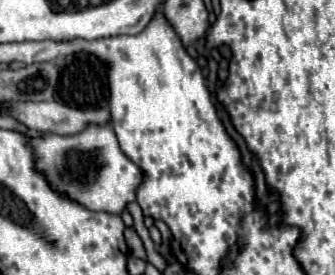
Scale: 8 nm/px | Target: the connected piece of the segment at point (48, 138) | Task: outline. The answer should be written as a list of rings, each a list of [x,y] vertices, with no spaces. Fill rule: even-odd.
[[[89,125],[83,133],[77,135],[63,137],[47,133],[39,139],[29,137],[27,141],[35,151],[37,169],[45,173],[51,187],[85,205],[87,209],[119,215],[125,205],[135,199],[135,189],[141,183],[141,169],[123,155],[111,125]]]

